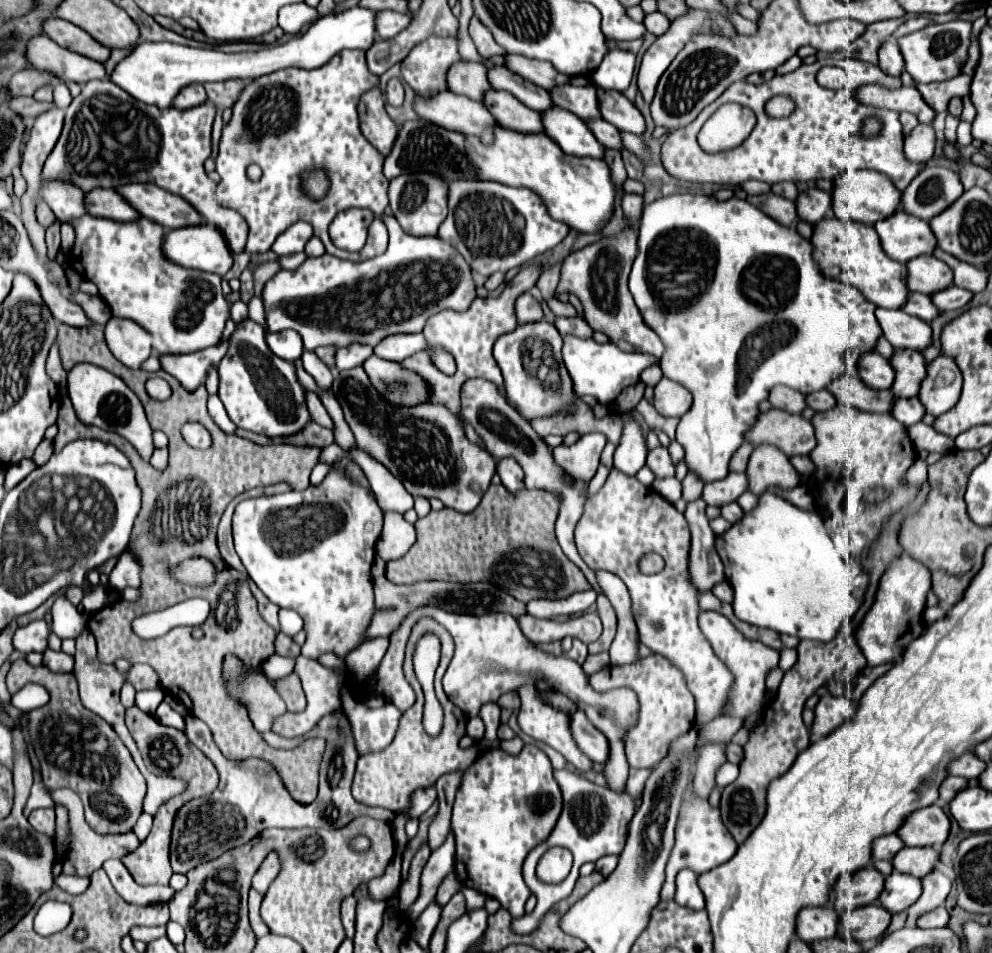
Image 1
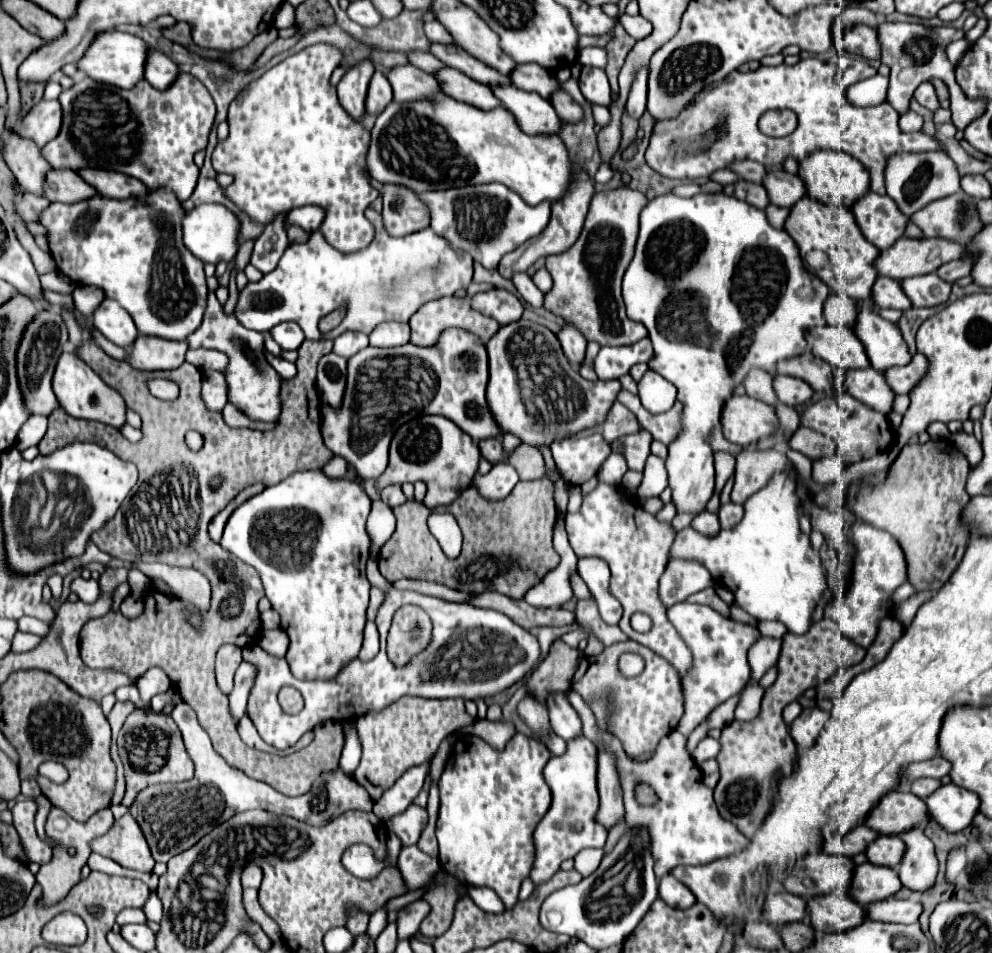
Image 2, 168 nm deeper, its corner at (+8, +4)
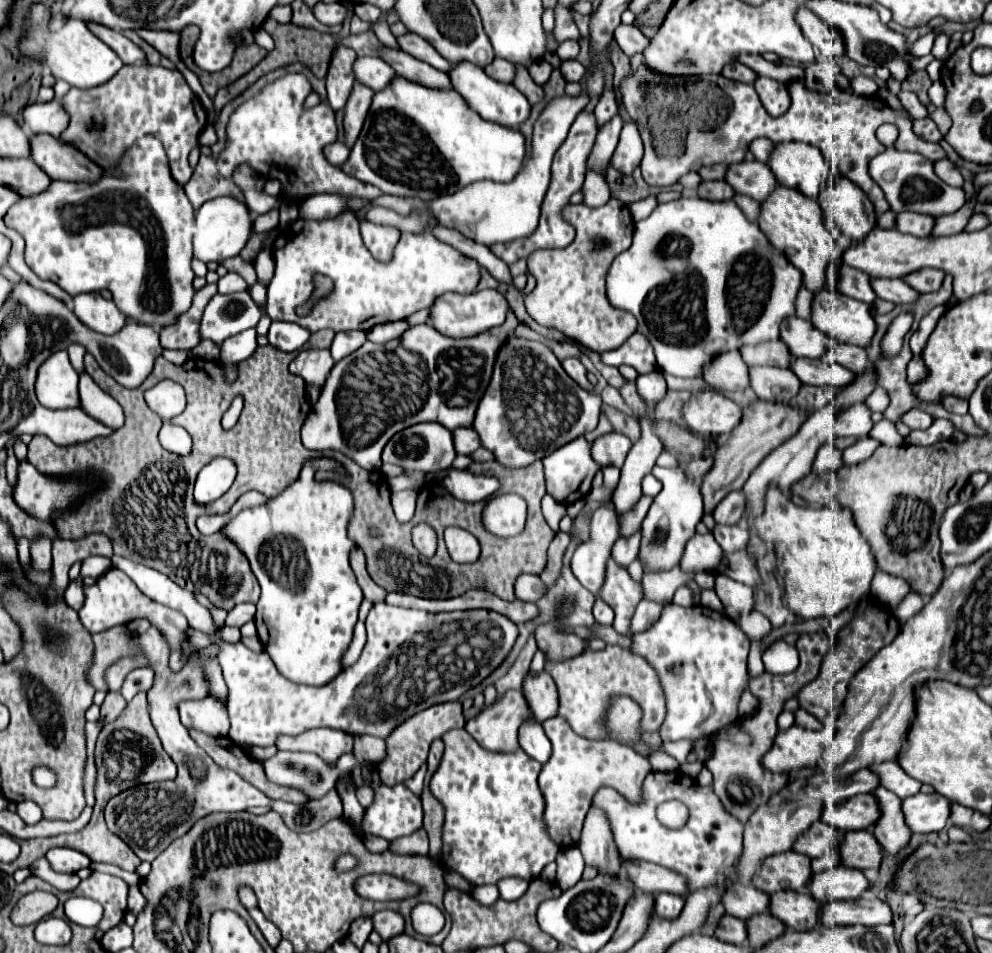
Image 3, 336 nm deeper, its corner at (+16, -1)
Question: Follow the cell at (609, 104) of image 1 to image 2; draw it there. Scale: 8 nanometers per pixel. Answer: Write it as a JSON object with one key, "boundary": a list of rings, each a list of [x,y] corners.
{"boundary":[[[582,66],[580,72],[580,90],[592,104],[604,104],[610,106],[610,84],[606,78],[606,72],[602,68],[590,68]]]}

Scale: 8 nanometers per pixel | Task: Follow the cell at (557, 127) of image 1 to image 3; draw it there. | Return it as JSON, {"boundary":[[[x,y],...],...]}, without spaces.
{"boundary":[[[462,63],[462,65],[456,65],[448,77],[452,79],[452,85],[454,85],[454,91],[460,93],[466,103],[478,111],[486,121],[494,121],[494,123],[500,123],[504,127],[514,127],[518,129],[528,117],[530,117],[530,111],[532,111],[532,105],[528,103],[528,99],[514,87],[514,85],[504,85],[504,83],[498,83],[494,81],[492,77],[488,77],[484,73],[484,69],[476,67],[476,65],[468,65],[468,63]]]}

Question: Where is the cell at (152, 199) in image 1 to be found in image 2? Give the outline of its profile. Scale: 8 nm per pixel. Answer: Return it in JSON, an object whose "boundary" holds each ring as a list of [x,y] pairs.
{"boundary":[[[80,168],[78,174],[84,182],[92,184],[102,196],[108,198],[130,198],[130,196],[144,196],[148,188],[140,184],[140,180],[132,180],[132,176],[124,176],[122,172],[112,170],[100,170],[100,168]]]}

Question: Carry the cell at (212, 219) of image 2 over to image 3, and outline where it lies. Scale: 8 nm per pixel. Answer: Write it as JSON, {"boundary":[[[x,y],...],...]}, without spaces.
{"boundary":[[[232,197],[210,199],[196,211],[194,239],[192,239],[194,257],[204,263],[210,263],[210,261],[222,263],[224,259],[234,257],[244,249],[250,233],[252,233],[252,221],[250,221],[250,213],[248,213],[246,205],[238,203]]]}

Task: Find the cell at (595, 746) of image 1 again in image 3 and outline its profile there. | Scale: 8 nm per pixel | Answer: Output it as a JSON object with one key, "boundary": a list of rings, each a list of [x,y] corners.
{"boundary":[[[542,671],[536,677],[526,675],[524,697],[526,697],[528,707],[530,707],[530,711],[538,723],[548,721],[548,719],[558,715],[558,705],[560,705],[558,689],[546,671]]]}

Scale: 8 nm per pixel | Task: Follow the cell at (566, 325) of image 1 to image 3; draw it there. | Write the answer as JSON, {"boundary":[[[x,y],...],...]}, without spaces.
{"boundary":[[[576,357],[564,359],[564,361],[562,361],[562,367],[564,367],[564,371],[566,371],[582,389],[592,391],[592,385],[590,385],[588,379],[586,379],[586,369],[584,369],[584,365],[582,365]]]}

